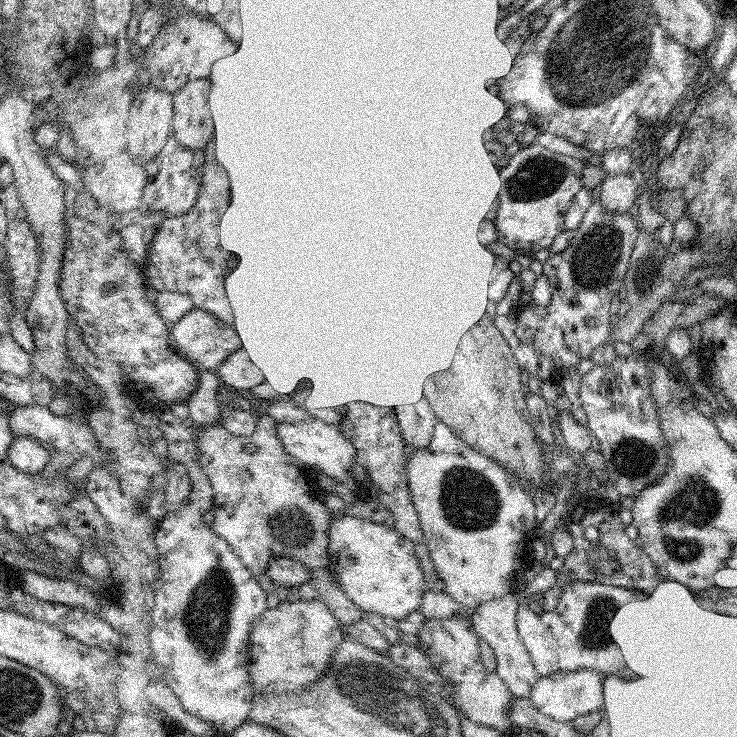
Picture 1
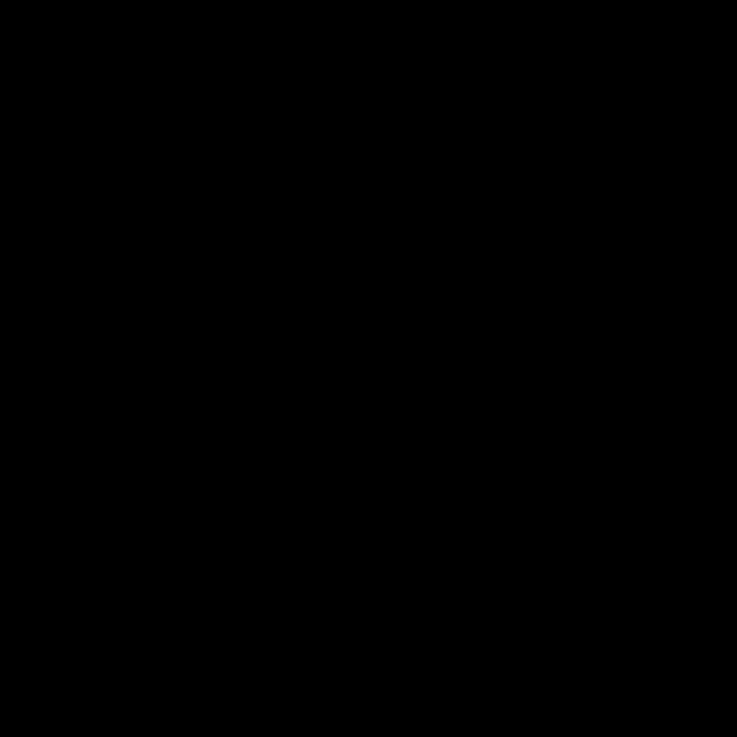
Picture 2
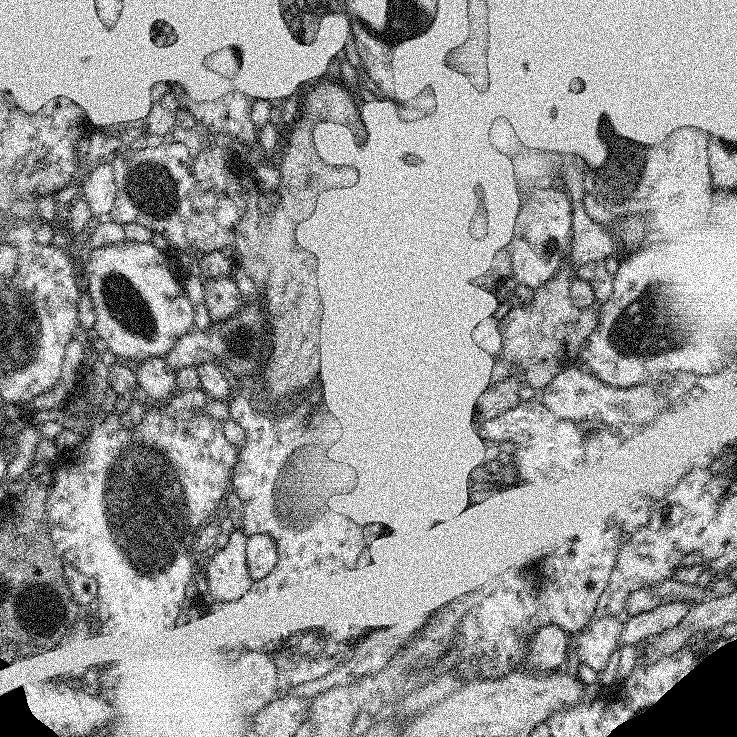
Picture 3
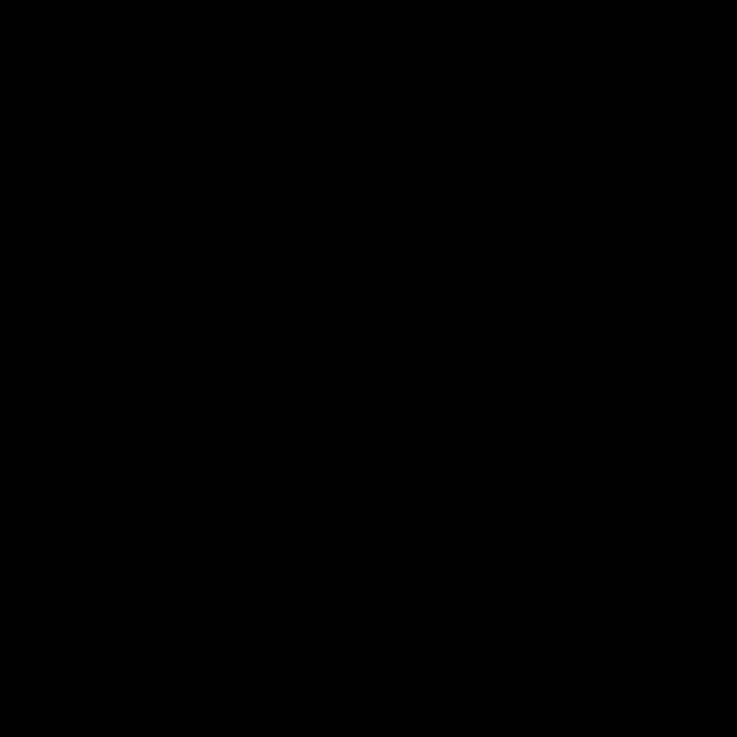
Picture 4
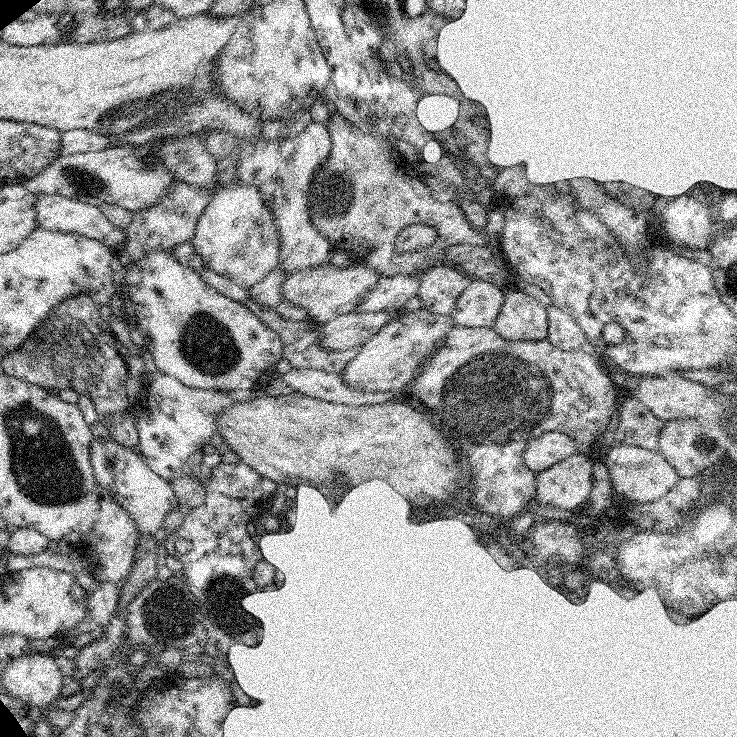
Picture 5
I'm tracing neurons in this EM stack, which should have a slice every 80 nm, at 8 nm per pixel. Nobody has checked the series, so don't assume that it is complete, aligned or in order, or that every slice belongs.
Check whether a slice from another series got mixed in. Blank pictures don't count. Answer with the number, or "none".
none

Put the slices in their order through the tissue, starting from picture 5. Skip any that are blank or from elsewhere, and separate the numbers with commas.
5, 1, 3

